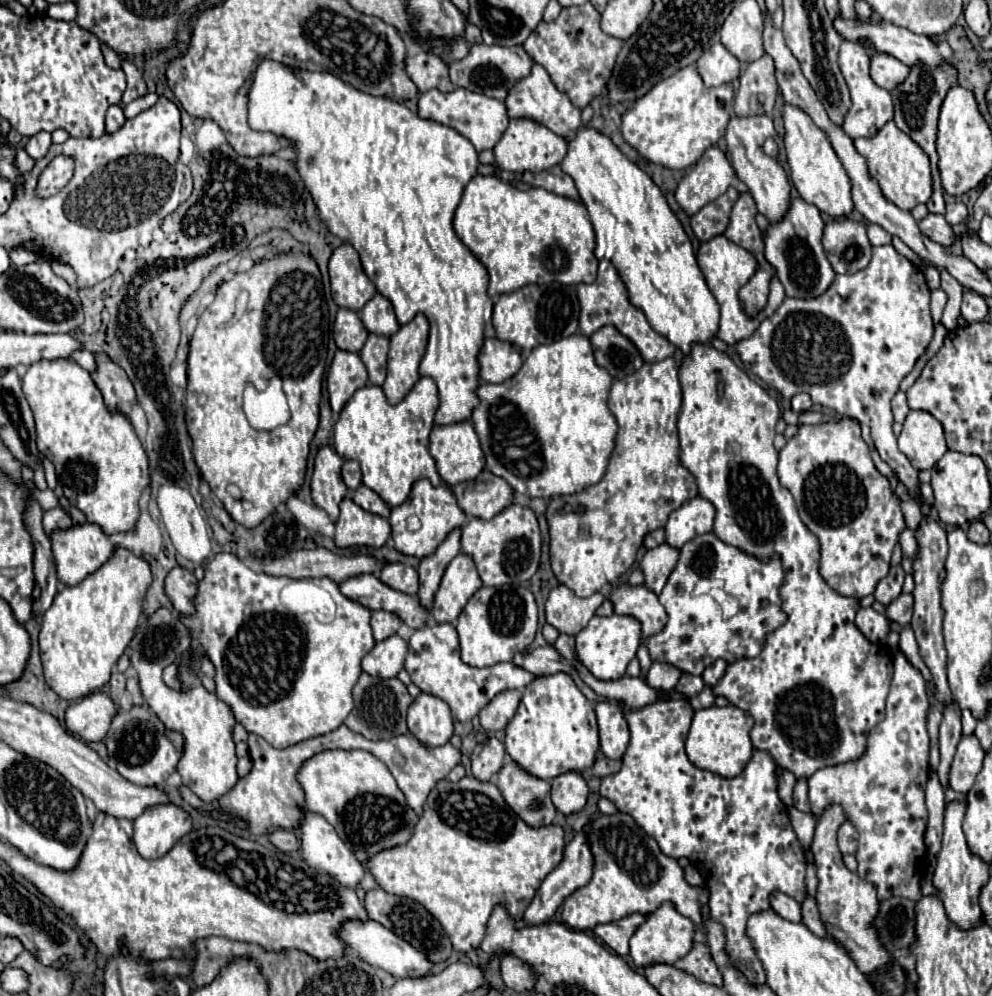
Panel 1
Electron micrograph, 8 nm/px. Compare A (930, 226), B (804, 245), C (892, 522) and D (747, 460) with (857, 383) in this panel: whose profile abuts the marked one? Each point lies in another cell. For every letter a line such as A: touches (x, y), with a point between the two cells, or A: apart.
A: apart
B: touches (814, 296)
C: touches (851, 418)
D: touches (753, 376)

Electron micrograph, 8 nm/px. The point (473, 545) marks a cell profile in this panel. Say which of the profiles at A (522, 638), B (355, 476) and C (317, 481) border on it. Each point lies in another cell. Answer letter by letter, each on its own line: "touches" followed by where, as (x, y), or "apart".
A: touches (504, 585)
B: apart
C: apart

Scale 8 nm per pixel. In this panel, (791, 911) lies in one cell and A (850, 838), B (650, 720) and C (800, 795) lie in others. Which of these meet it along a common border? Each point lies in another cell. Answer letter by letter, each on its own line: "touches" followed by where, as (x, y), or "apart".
A: apart
B: touches (785, 894)
C: apart

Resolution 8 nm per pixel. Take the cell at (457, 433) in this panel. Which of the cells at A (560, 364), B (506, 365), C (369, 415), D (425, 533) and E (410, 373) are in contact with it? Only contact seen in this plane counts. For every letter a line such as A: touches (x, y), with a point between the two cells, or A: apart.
A: touches (479, 441)
B: apart
C: touches (432, 456)
D: touches (446, 484)
E: apart

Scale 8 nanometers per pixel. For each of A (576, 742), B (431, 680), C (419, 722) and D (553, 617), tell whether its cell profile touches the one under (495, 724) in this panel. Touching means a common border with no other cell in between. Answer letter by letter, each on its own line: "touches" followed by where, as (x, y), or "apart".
A: touches (515, 711)
B: touches (495, 696)
C: apart
D: apart

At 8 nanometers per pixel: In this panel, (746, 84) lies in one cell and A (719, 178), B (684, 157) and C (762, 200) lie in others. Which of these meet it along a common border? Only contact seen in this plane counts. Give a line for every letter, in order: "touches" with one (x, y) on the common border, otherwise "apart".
A: apart
B: touches (732, 104)
C: touches (752, 115)

